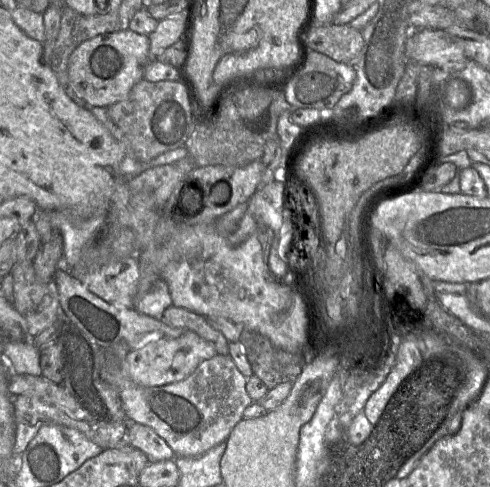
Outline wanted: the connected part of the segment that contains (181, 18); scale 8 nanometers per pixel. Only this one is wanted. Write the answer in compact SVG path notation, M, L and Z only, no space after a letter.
M188 3L183 11L158 21L156 29L147 35L150 40L149 51L152 59L156 59L179 39L182 40L191 5L192 3Z

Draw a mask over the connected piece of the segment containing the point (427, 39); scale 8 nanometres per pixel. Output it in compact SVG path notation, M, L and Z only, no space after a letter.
M422 28L412 32L406 41L407 61L415 61L446 71L461 70L470 59L445 30Z

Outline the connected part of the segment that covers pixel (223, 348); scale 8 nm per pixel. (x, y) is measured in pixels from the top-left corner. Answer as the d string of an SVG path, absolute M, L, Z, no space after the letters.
M170 306L165 309L161 320L174 328L195 332L210 343L218 355L229 355L228 340L220 331L213 328L204 316L185 308Z

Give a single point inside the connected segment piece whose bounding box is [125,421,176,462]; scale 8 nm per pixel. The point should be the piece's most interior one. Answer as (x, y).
(139, 436)

